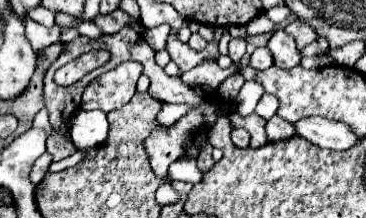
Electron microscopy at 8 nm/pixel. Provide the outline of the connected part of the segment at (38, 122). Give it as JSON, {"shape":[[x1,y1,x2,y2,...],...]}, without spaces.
{"shape":[[46,108,40,110,40,112,34,116,32,126,34,126,34,128,40,128,40,130,44,130,48,136,52,136,52,126,50,126,50,122,48,122,48,110,46,110]]}

